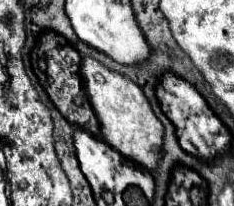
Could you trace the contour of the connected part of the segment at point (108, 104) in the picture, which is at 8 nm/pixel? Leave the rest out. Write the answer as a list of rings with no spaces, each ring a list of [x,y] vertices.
[[[82,57],[82,75],[86,79],[86,91],[88,91],[90,103],[100,121],[102,139],[110,143],[116,151],[126,155],[128,159],[146,167],[148,171],[156,169],[160,159],[164,127],[154,115],[142,89],[126,75],[108,69],[106,65],[102,65],[92,57]]]

